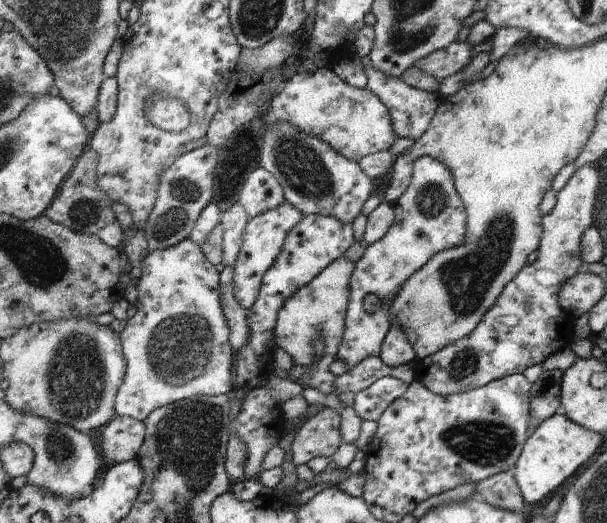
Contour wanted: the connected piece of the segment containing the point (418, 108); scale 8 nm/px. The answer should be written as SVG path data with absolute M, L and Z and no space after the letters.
M368 55L358 58L363 65L366 77L367 88L375 94L387 105L389 114L391 115L392 125L399 137L412 137L418 139L427 129L431 117L435 114L435 109L440 103L441 96L438 91L432 93L426 90L411 88L404 80L387 76L376 69Z

